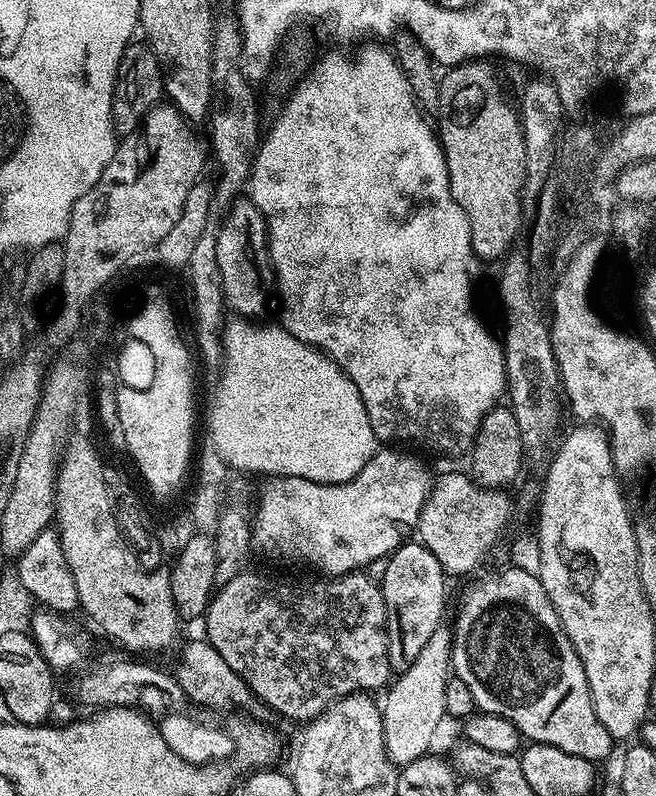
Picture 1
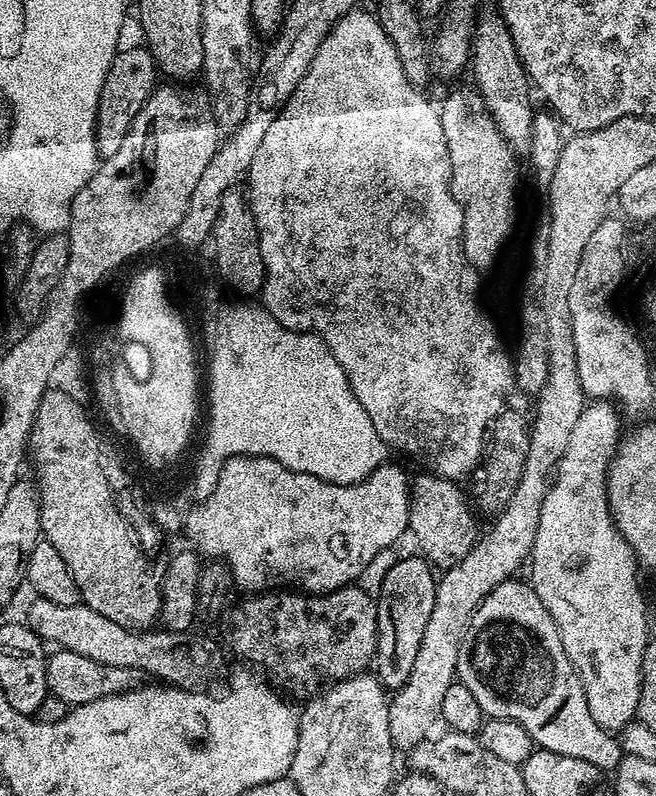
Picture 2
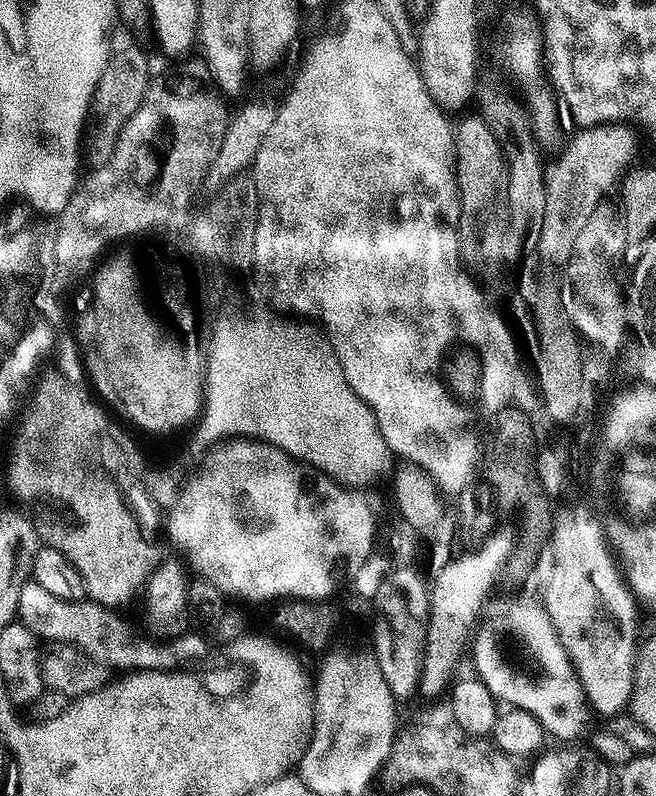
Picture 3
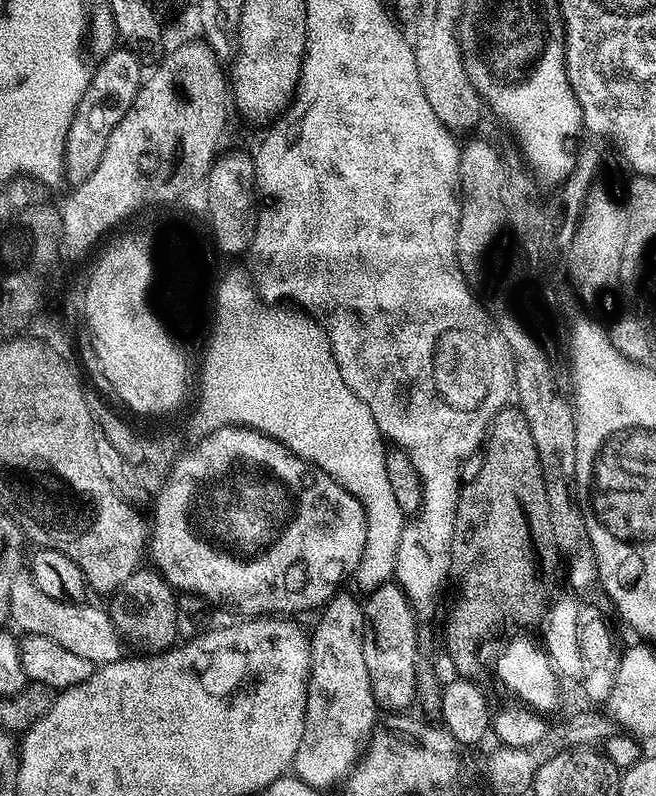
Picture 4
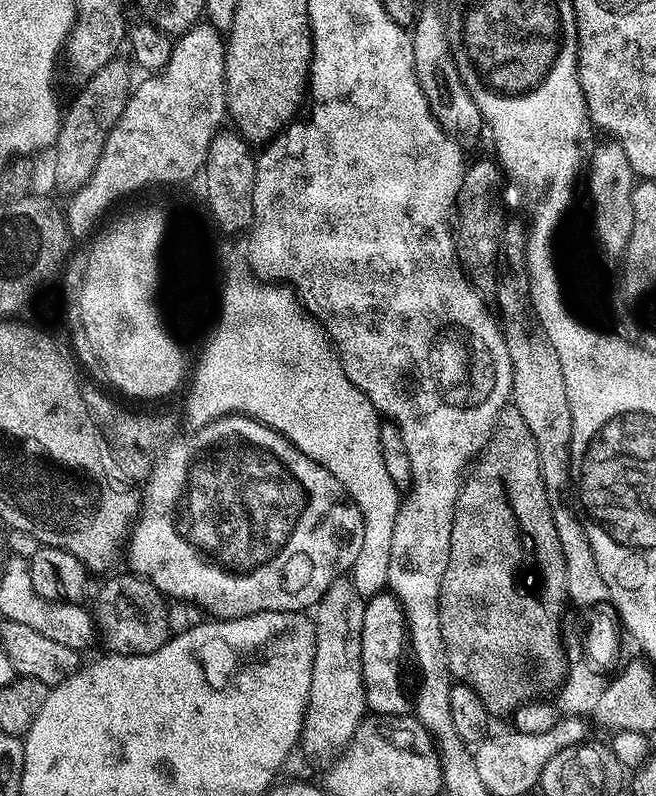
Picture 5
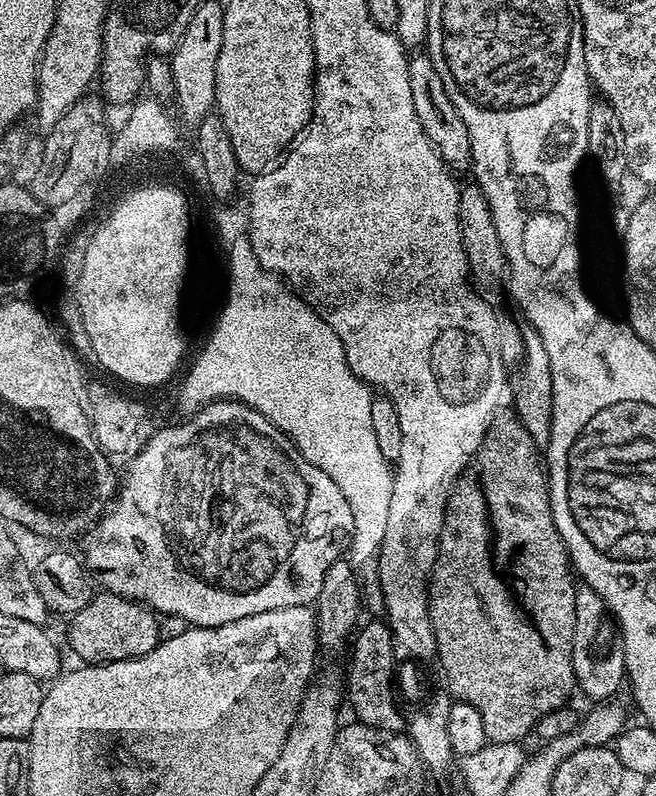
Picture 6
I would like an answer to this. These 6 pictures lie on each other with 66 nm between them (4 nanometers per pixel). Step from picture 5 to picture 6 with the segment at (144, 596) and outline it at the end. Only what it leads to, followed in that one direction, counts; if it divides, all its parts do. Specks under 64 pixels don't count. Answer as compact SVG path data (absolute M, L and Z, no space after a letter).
M100 590L82 610L71 613L68 624L68 644L77 661L89 664L109 664L115 660L138 658L150 654L162 639L157 613L147 604L139 604L127 596L119 596L111 590Z

